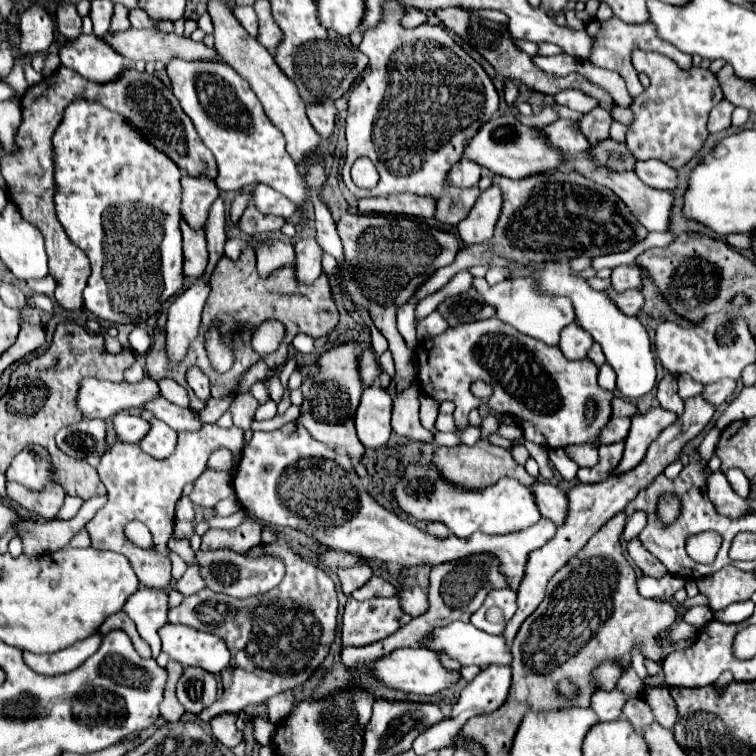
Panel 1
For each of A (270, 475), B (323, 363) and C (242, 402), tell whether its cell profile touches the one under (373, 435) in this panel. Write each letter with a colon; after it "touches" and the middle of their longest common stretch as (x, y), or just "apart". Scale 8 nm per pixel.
A: apart
B: touches (354, 421)
C: apart

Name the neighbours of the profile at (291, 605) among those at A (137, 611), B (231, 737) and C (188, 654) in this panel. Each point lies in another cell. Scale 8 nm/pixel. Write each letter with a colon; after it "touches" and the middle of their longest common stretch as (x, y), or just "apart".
A: touches (167, 615)
B: touches (220, 713)
C: touches (213, 635)

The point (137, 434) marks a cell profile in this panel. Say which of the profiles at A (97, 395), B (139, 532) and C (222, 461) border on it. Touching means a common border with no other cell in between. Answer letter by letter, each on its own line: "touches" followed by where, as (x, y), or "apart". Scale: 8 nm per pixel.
A: touches (119, 412)
B: apart
C: apart

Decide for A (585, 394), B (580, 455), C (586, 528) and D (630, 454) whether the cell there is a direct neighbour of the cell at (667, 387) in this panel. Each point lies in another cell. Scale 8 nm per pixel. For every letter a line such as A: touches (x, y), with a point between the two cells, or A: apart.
A: apart
B: apart
C: touches (683, 410)
D: touches (668, 410)

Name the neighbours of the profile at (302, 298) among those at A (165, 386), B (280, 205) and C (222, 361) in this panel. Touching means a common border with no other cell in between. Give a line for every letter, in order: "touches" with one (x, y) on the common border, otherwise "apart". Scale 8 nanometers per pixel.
A: touches (179, 385)
B: apart
C: touches (223, 343)

